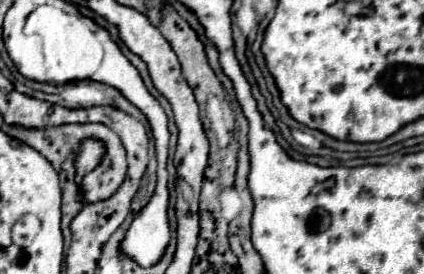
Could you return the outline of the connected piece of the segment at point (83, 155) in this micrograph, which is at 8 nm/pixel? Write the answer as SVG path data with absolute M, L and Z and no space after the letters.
M87 139L85 143L81 143L77 151L77 159L75 159L77 181L81 181L81 177L89 173L101 161L101 157L103 157L103 143L97 143L93 139Z

